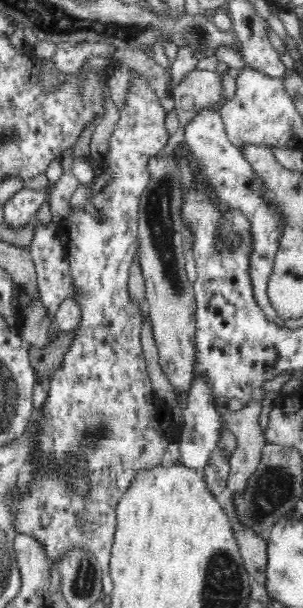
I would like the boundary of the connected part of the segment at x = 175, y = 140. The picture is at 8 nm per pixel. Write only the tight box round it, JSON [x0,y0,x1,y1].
[156,68,226,157]

